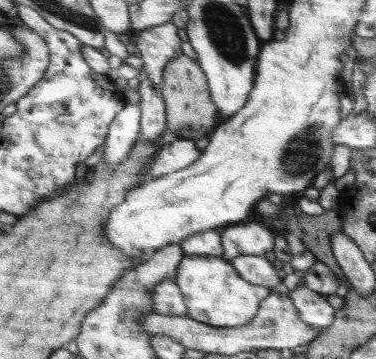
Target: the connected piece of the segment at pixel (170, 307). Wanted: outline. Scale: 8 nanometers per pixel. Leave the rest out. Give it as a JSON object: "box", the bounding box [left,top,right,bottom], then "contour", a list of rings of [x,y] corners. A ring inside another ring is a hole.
{"box":[150,279,187,316],"contour":[[[163,279],[150,295],[152,311],[161,315],[185,316],[187,306],[179,286],[170,279]]]}

